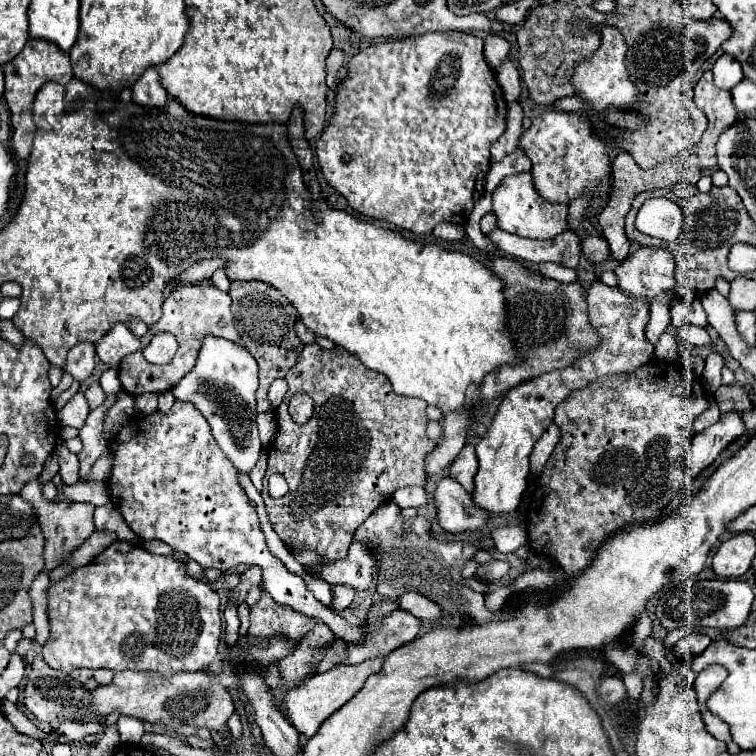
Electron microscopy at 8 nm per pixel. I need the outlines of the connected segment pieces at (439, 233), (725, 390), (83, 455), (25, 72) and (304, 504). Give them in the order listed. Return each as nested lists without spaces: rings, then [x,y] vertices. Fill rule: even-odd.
[[[441,222],[435,226],[433,230],[435,238],[441,238],[441,240],[461,240],[465,236],[465,230],[463,226],[457,226],[457,224],[451,224],[451,222]]]
[[[741,384],[721,386],[715,392],[715,402],[717,402],[721,412],[729,412],[729,410],[743,412],[743,410],[749,410],[753,406],[751,388],[749,386],[741,386]]]
[[[109,394],[105,398],[105,402],[91,410],[87,416],[85,426],[79,430],[79,438],[83,442],[83,450],[77,454],[79,456],[79,478],[87,478],[89,474],[89,466],[93,466],[93,462],[107,450],[107,440],[103,434],[103,424],[105,424],[105,416],[111,410],[111,406],[117,402],[117,394]]]
[[[29,40],[21,54],[7,62],[3,66],[5,70],[5,100],[11,110],[11,146],[17,152],[19,158],[29,158],[31,148],[33,148],[33,138],[35,138],[35,122],[33,122],[33,100],[39,88],[47,82],[57,82],[57,84],[67,84],[73,78],[73,68],[69,54],[65,54],[61,48],[53,46],[51,42],[43,40]]]
[[[319,344],[305,346],[297,364],[289,370],[285,380],[289,384],[289,392],[275,410],[277,436],[267,450],[269,466],[265,478],[271,474],[281,474],[289,484],[289,492],[281,498],[273,498],[265,482],[261,496],[265,500],[271,526],[285,542],[285,546],[289,550],[313,548],[323,556],[321,562],[329,564],[347,556],[353,532],[383,502],[391,500],[393,492],[411,484],[427,484],[425,458],[437,446],[437,442],[429,440],[425,434],[427,402],[395,394],[383,374],[365,368],[341,346],[335,346],[333,350],[323,350]],[[295,392],[305,392],[315,400],[315,412],[307,424],[295,424],[287,412],[289,398]]]

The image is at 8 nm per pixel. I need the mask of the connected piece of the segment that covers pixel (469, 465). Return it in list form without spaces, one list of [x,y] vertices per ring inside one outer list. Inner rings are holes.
[[[465,444],[463,450],[457,454],[457,458],[451,464],[449,470],[451,478],[455,478],[467,492],[475,488],[475,474],[477,474],[477,456],[475,448],[471,444]]]

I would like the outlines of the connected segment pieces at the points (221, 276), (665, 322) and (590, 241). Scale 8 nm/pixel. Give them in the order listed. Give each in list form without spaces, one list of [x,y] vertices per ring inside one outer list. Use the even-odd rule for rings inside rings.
[[[219,268],[219,270],[211,276],[211,282],[213,282],[213,286],[217,286],[221,292],[227,292],[229,286],[231,286],[231,280],[225,276],[225,270],[223,270],[223,268]]]
[[[661,294],[655,298],[651,303],[651,320],[645,328],[645,334],[647,334],[647,340],[651,344],[657,342],[657,338],[663,334],[666,328],[669,326],[671,317],[668,310],[668,304],[673,300],[673,296],[669,294]]]
[[[585,236],[579,240],[581,252],[587,260],[599,264],[603,260],[609,258],[609,250],[607,250],[607,242],[603,238],[595,238],[595,236]]]

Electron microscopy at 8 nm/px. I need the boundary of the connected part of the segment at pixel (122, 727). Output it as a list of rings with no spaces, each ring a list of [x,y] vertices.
[[[121,716],[117,720],[119,726],[119,734],[121,734],[121,742],[125,744],[139,744],[141,736],[145,734],[145,724],[139,718],[127,718]]]

